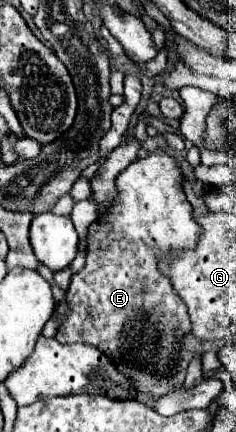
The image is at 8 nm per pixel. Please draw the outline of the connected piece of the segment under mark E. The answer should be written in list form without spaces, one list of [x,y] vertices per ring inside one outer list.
[[[154,151],[150,153],[146,159],[136,159],[132,161],[118,177],[116,177],[116,189],[118,189],[118,199],[114,203],[114,207],[108,211],[108,215],[100,217],[98,221],[94,221],[88,229],[88,255],[86,255],[86,267],[76,273],[72,277],[72,283],[66,291],[66,303],[68,303],[68,311],[66,311],[66,317],[64,317],[64,323],[62,323],[62,329],[58,329],[58,335],[56,339],[60,343],[76,343],[76,341],[82,341],[82,343],[88,343],[88,345],[94,345],[96,349],[100,349],[106,357],[110,357],[110,361],[116,365],[116,363],[128,363],[132,367],[142,367],[154,375],[160,375],[160,377],[174,377],[174,371],[176,371],[176,365],[178,365],[178,355],[180,355],[180,349],[182,349],[182,339],[190,333],[190,319],[188,319],[188,309],[184,305],[184,301],[174,293],[174,287],[170,283],[170,279],[158,269],[158,263],[162,259],[162,253],[164,255],[174,255],[174,253],[180,253],[180,251],[186,251],[186,249],[194,249],[200,235],[202,235],[202,227],[194,221],[192,217],[192,205],[188,203],[186,195],[184,195],[184,189],[182,189],[182,169],[180,165],[176,163],[174,157],[166,155],[166,151]]]

